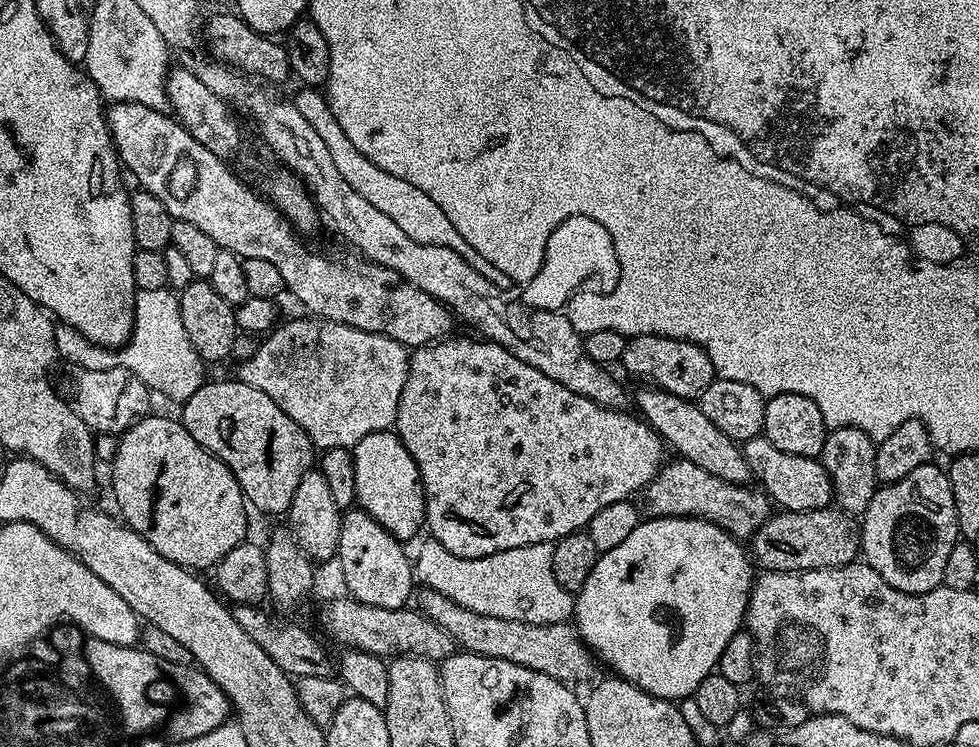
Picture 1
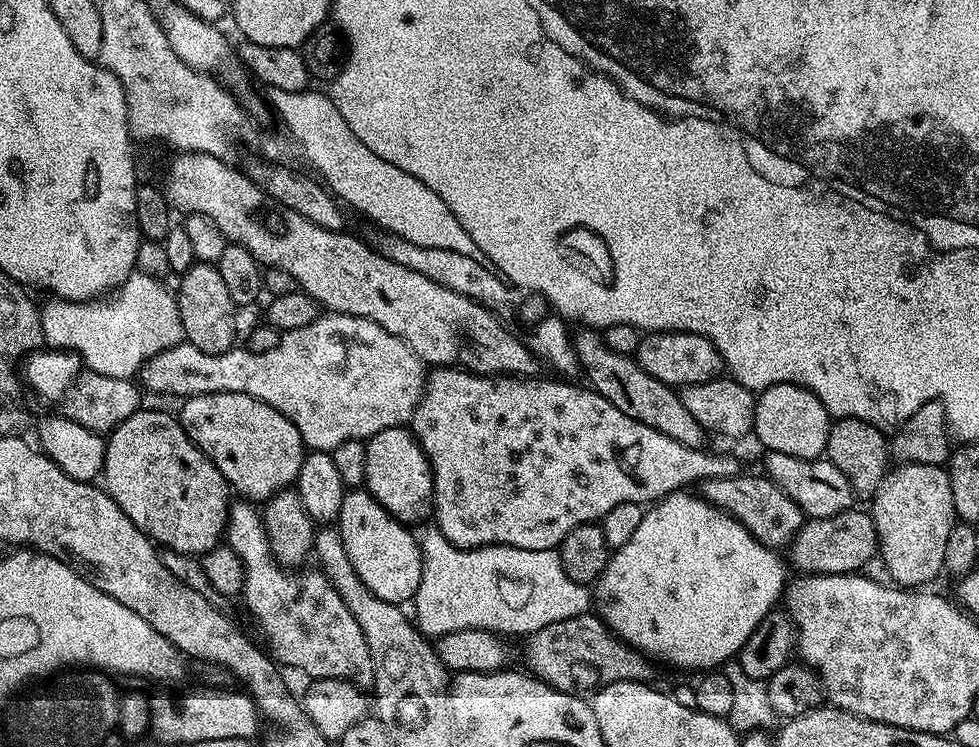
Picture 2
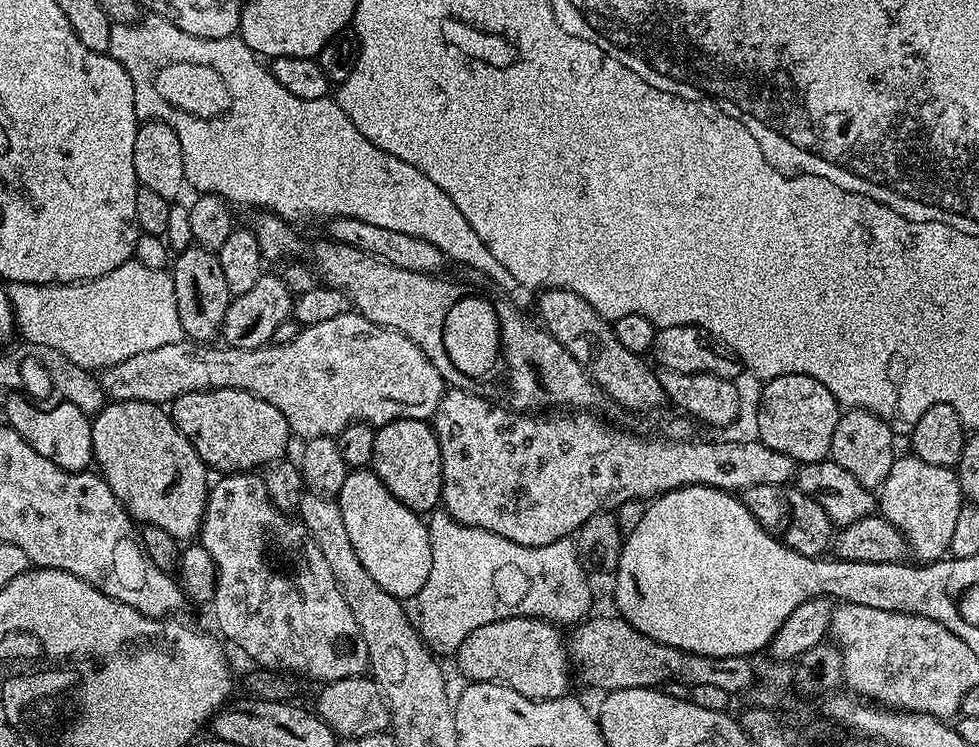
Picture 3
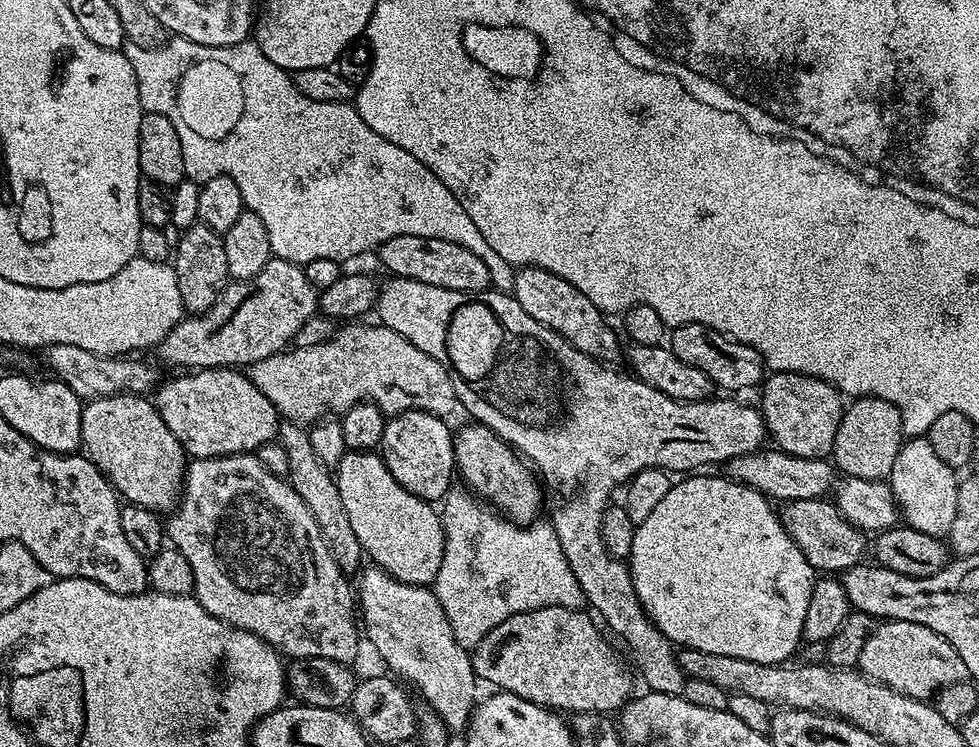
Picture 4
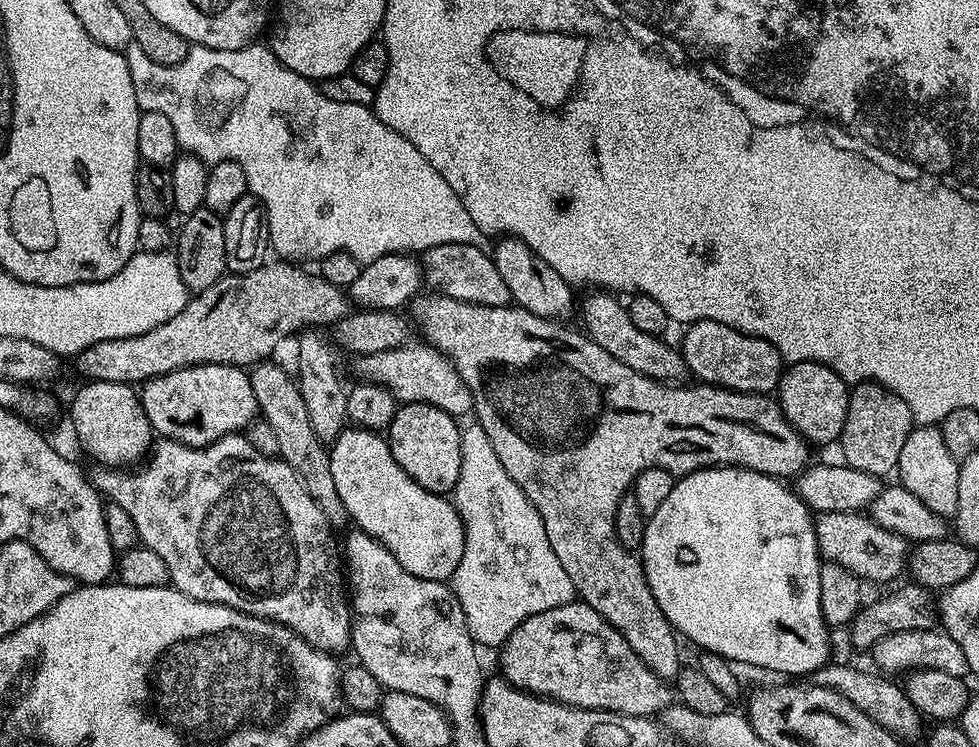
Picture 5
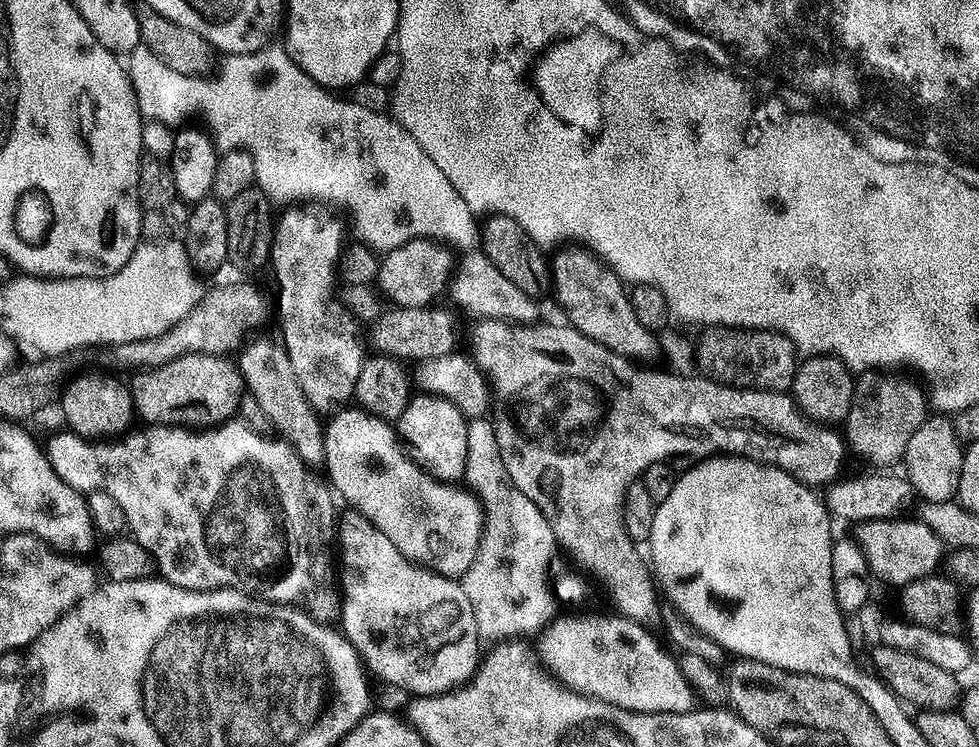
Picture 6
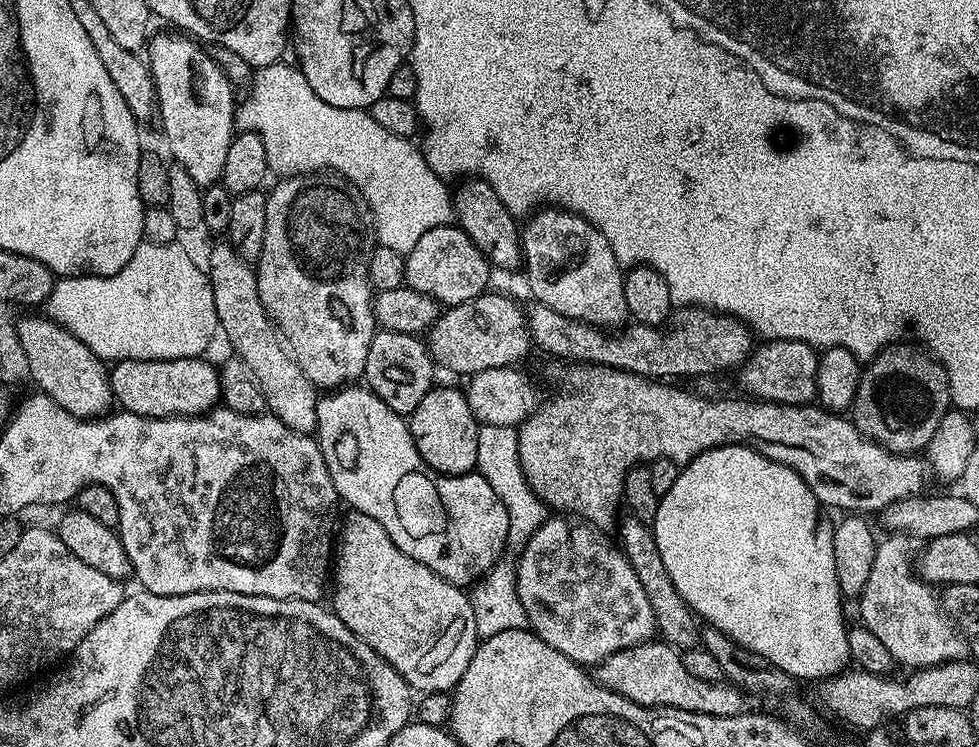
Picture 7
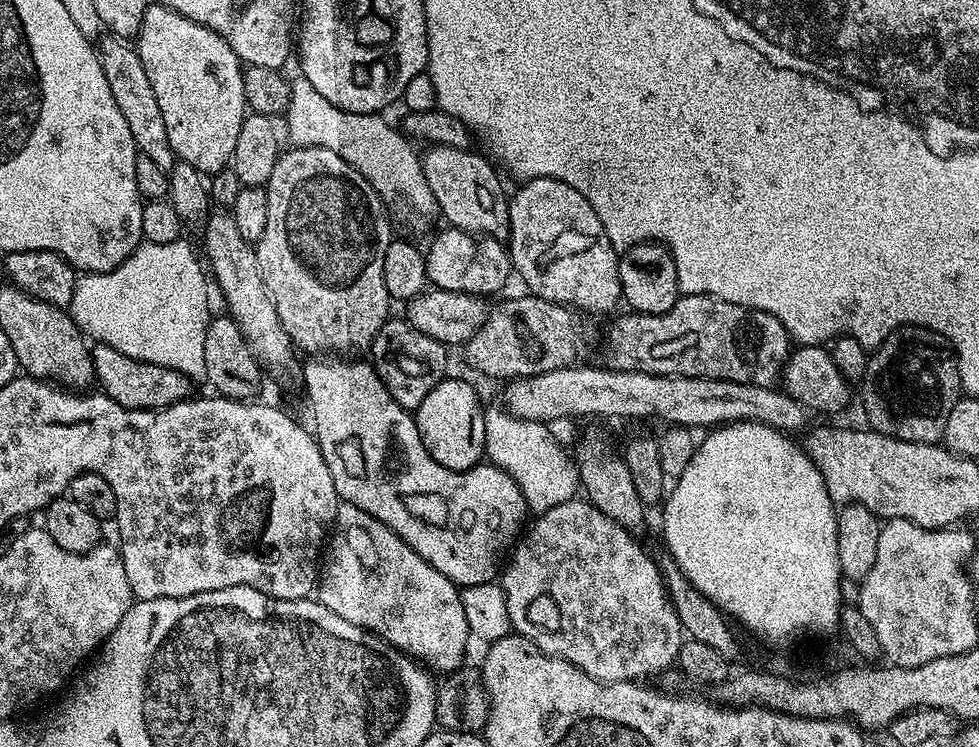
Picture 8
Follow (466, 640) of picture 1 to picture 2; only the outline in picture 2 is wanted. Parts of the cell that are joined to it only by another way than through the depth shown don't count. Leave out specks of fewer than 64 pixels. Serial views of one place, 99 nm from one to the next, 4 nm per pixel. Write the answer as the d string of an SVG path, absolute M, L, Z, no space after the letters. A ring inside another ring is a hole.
M591 611L550 622L550 626L542 626L537 632L528 633L523 644L527 671L537 680L543 680L559 692L571 696L591 698L614 682L633 680L647 684L653 679L653 661L611 632L599 615Z

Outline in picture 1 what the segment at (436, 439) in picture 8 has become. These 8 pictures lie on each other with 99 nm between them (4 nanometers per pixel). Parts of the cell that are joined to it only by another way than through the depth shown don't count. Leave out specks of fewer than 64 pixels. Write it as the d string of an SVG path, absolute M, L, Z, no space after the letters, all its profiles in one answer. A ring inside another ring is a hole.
M389 430L366 434L366 438L359 440L355 448L351 449L351 453L354 458L354 478L358 485L356 504L381 524L395 540L415 541L421 535L420 528L422 532L426 521L424 487L410 450L395 431Z

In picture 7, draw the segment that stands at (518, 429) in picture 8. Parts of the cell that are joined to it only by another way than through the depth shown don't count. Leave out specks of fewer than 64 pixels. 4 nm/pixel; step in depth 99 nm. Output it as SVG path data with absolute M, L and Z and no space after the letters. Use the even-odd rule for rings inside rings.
M483 425L478 434L478 458L475 471L482 478L486 478L486 482L490 482L494 494L498 494L498 498L502 498L502 506L506 506L506 514L510 518L509 541L525 542L532 537L534 530L538 530L538 526L544 524L546 505L540 495L532 489L522 470L518 458L517 435L516 428Z

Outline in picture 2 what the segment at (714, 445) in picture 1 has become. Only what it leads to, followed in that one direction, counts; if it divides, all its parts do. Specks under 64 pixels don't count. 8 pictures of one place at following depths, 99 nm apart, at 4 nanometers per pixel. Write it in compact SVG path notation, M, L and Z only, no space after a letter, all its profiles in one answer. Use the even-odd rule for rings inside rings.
M584 330L588 332L575 333L574 343L576 345L576 357L580 359L580 366L583 375L588 375L587 383L592 391L602 394L606 402L611 402L622 410L622 414L630 414L638 422L682 442L688 448L701 447L705 442L706 433L704 427L682 406L680 392L675 388L668 387L667 384L658 382L646 370L640 368L639 362L630 356L614 354L606 346L603 335L596 330Z

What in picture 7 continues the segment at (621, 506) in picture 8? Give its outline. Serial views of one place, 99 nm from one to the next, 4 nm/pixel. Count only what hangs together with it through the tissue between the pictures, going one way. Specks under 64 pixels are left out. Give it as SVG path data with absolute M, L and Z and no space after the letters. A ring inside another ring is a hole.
M631 514L625 517L625 520L623 517L618 524L618 529L620 528L618 547L630 562L630 566L634 566L634 574L638 574L638 582L642 582L642 590L646 590L646 598L650 598L650 610L654 610L659 639L677 650L697 647L700 644L701 621L682 598L682 594L678 594L674 582L670 582L670 573L662 562L662 553L658 550L658 542L651 527Z

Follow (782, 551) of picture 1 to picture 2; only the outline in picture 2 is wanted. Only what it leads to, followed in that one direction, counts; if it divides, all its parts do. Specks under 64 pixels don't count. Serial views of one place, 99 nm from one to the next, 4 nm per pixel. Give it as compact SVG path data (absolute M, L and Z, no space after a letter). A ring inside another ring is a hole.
M849 510L842 514L834 514L830 518L809 519L798 530L798 534L786 549L787 559L792 559L791 567L797 568L800 574L817 576L847 576L859 573L872 556L877 555L876 527L867 511Z

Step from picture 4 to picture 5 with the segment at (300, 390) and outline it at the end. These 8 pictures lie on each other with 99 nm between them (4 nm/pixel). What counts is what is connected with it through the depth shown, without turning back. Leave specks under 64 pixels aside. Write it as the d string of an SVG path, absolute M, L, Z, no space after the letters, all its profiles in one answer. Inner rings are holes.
M409 342L402 348L382 350L369 356L357 355L356 372L361 381L381 384L396 395L397 401L406 404L433 404L454 417L463 418L473 411L472 391L462 382L458 370L448 357L427 343Z

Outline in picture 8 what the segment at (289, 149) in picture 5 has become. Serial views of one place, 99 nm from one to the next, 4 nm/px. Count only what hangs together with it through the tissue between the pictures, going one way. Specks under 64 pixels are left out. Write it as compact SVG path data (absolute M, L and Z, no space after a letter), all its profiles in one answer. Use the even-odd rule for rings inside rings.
M303 78L291 81L292 97L286 111L288 136L297 148L318 146L334 150L350 166L358 169L370 182L370 186L389 209L401 208L412 216L436 216L438 209L434 190L426 182L426 174L420 165L422 156L415 152L413 141L399 127L391 128L380 114L347 112L338 106L324 108L322 94Z

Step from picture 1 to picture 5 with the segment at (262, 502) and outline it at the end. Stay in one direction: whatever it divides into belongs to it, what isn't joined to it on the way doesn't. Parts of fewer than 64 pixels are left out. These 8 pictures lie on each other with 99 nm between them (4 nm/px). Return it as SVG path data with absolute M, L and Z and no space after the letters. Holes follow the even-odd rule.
M195 364L189 368L179 368L152 380L145 380L138 395L153 433L191 448L204 448L227 436L243 433L258 416L252 377L243 367L234 364Z

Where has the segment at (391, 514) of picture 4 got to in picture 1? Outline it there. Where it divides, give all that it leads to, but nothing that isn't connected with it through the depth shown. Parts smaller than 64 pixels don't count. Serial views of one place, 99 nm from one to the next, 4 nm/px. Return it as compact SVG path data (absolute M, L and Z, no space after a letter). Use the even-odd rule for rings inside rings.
M353 506L343 513L344 525L340 531L340 550L338 561L340 568L344 571L344 584L347 595L353 600L358 600L362 604L378 606L379 608L402 608L409 603L408 599L413 599L414 588L414 564L411 559L404 557L405 545L399 540L395 540L384 527L364 512L359 506Z

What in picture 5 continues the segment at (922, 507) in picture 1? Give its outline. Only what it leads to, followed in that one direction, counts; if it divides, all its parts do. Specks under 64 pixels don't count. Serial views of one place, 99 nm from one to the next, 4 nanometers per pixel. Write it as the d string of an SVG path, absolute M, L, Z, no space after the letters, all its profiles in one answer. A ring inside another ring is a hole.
M916 426L902 446L902 454L896 463L899 483L904 485L910 494L915 494L921 502L926 502L936 516L955 517L958 510L958 470L960 461L946 450L942 434L936 426Z

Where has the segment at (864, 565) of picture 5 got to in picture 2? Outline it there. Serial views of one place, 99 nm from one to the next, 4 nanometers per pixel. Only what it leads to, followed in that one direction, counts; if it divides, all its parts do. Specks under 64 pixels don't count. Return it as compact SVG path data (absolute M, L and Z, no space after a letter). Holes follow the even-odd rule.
M763 474L710 478L699 485L698 492L707 504L730 514L739 524L746 526L746 530L750 530L758 542L773 550L787 549L806 522L804 511Z

